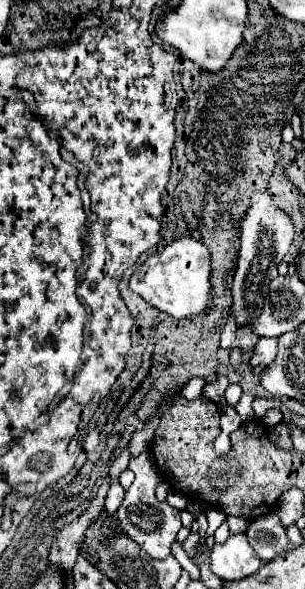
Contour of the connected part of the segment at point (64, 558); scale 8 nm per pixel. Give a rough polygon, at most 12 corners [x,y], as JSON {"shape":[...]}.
{"shape":[[107,477],[75,523],[55,535],[49,561],[67,573],[79,555],[87,525],[103,511],[111,479]]}

